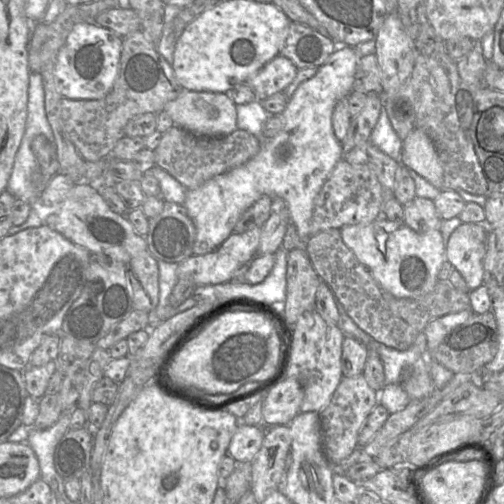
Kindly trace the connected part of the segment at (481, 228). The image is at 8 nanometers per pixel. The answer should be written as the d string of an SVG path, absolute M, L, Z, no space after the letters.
M462 223L450 235L446 258L463 276L470 290L483 284L486 254L486 223Z

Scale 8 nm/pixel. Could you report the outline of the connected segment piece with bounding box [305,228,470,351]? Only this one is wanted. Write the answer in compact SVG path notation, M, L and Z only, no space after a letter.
M330 228L311 235L305 250L319 278L327 283L354 323L391 348L409 349L430 321L470 308L469 293L456 289L448 280L438 281L431 292L417 298L399 298L385 291L344 243L340 229Z

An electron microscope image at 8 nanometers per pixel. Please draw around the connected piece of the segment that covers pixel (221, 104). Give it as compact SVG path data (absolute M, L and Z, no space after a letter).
M186 90L163 108L179 126L200 137L226 136L237 129L236 104L223 92Z

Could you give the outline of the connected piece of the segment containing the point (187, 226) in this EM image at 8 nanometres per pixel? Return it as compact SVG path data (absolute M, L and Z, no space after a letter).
M164 202L162 211L148 218L147 250L157 259L180 263L193 255L196 227L183 205Z

